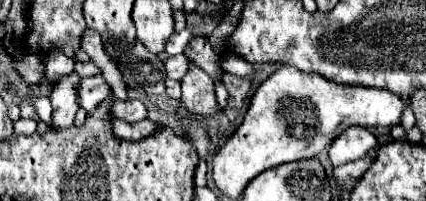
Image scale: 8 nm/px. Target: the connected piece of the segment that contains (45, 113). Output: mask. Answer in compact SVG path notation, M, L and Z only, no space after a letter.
M35 97L35 99L31 99L31 103L35 105L39 119L45 121L47 125L51 125L51 103L49 103L49 99L47 97Z

